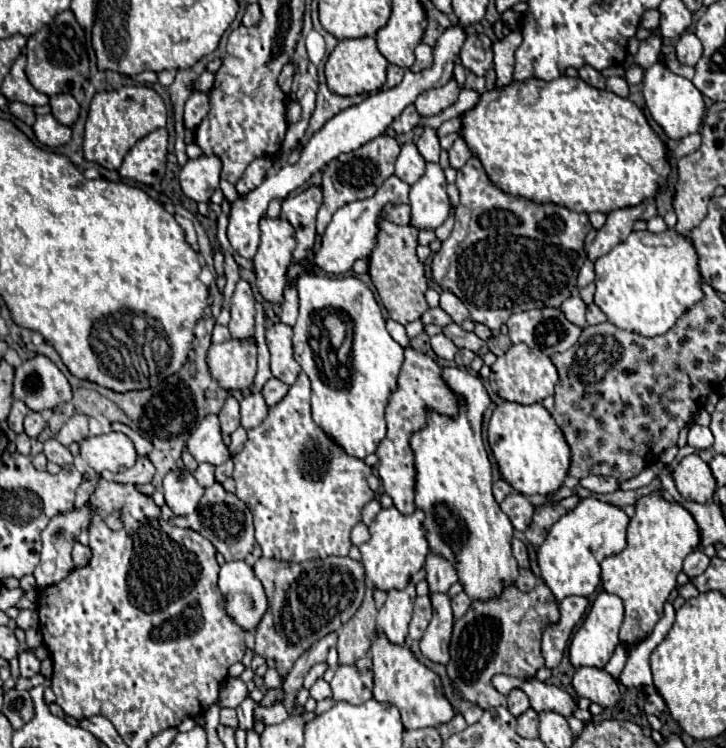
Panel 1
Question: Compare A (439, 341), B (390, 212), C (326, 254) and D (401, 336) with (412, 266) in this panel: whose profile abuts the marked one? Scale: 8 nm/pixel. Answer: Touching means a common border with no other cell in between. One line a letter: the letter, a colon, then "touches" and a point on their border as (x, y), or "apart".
A: apart
B: touches (394, 223)
C: touches (375, 237)
D: touches (397, 321)

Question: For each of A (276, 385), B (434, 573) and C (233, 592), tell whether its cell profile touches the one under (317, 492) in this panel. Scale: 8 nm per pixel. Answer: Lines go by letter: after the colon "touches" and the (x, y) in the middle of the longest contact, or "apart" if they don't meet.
A: touches (280, 400)
B: apart
C: apart

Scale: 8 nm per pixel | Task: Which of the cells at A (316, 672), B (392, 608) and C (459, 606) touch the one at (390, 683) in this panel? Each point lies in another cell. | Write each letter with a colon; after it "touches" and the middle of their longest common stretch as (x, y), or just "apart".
A: apart
B: touches (389, 640)
C: apart

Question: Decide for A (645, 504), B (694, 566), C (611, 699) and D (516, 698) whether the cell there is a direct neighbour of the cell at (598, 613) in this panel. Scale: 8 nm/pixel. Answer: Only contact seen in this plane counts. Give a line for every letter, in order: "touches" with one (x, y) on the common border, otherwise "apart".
A: touches (623, 612)
B: apart
C: touches (590, 667)
D: apart

